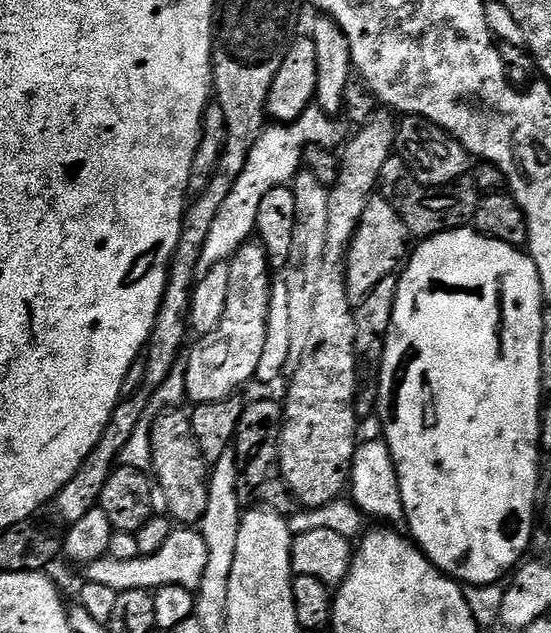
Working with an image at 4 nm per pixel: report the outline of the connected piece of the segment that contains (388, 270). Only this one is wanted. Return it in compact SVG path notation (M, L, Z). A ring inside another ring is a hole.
M373 195L366 210L362 210L358 230L354 234L352 245L348 247L346 294L353 306L359 306L368 297L370 290L382 282L382 278L393 275L405 263L410 252L408 240L410 241L410 233L406 222L398 218L398 210L394 210L394 206L390 206L390 202L386 202L383 196Z

